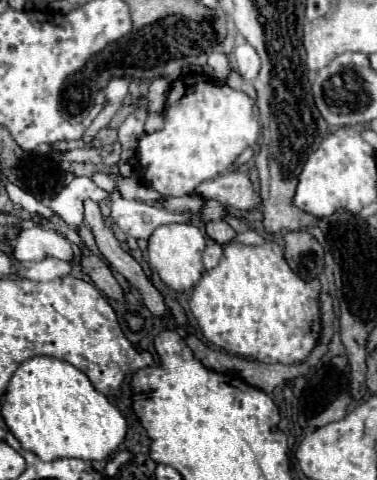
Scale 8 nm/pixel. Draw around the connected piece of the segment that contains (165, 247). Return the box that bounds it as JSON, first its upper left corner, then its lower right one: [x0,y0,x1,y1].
[149,224,205,292]

